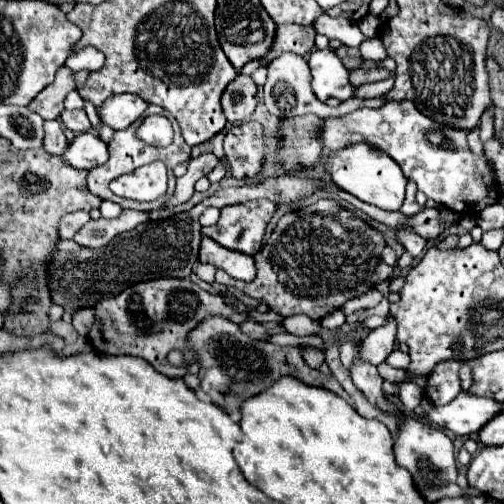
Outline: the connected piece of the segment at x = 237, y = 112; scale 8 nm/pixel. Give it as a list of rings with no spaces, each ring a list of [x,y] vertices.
[[[236,76],[236,80],[230,82],[222,94],[224,116],[230,122],[244,122],[246,118],[250,118],[258,104],[256,92],[258,90],[252,76]]]

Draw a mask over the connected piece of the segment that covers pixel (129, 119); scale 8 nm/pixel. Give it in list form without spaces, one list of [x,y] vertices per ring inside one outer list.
[[[122,94],[122,96],[112,96],[102,104],[102,108],[96,108],[96,114],[102,124],[114,128],[114,130],[124,130],[128,128],[134,120],[142,116],[142,112],[148,108],[144,100],[140,100],[134,94]]]

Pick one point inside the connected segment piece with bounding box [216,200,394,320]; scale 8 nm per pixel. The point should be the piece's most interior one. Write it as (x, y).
(317, 258)

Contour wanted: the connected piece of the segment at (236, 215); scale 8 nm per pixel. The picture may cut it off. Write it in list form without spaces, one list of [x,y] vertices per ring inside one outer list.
[[[250,200],[244,204],[226,206],[220,210],[220,220],[210,228],[202,228],[202,234],[212,238],[214,242],[218,242],[220,246],[224,246],[228,250],[236,250],[236,252],[254,256],[262,248],[262,238],[264,238],[266,226],[272,220],[276,208],[278,208],[278,204],[274,204],[270,200]]]

